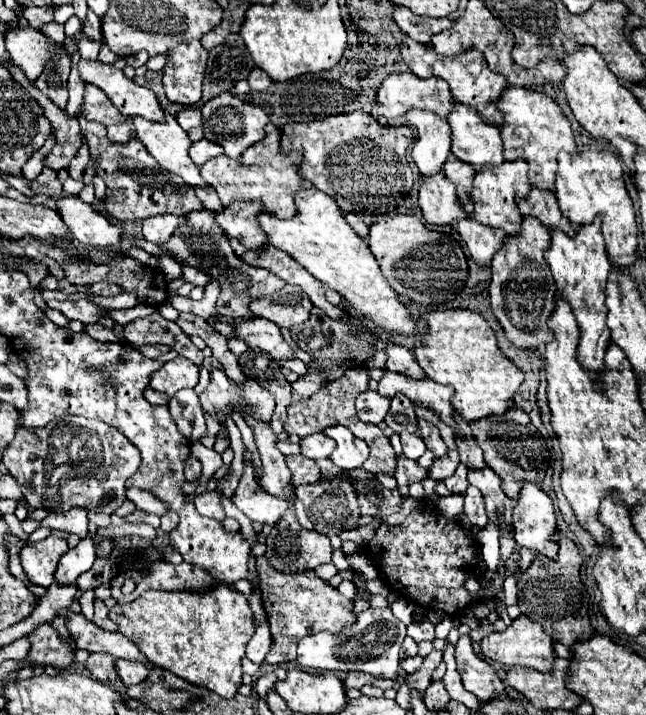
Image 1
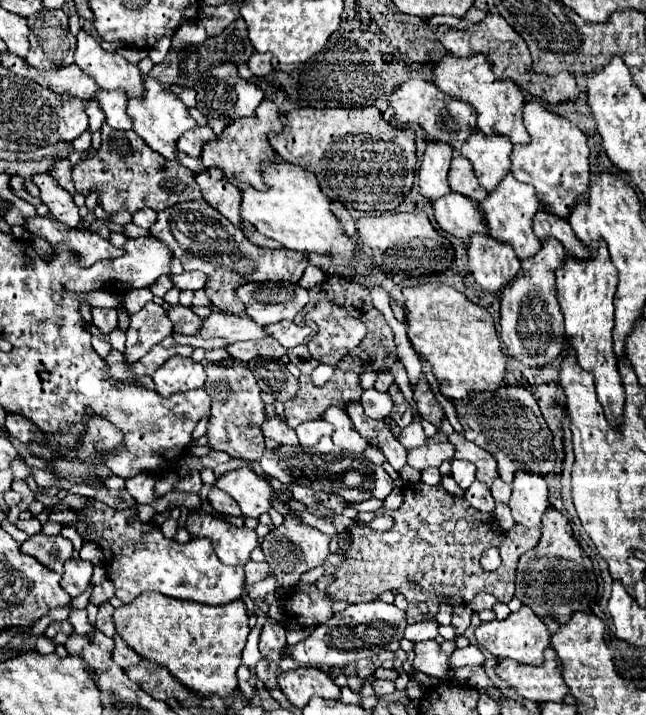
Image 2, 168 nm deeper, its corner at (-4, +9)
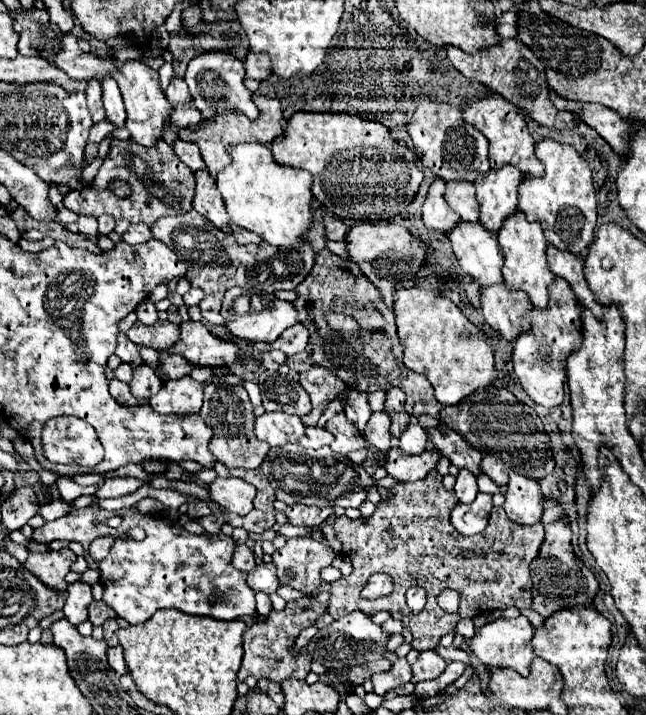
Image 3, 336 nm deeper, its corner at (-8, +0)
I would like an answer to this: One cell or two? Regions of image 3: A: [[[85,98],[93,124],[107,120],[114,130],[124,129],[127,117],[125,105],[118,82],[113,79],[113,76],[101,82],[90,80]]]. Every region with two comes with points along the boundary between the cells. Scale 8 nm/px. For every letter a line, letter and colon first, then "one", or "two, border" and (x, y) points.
A: two, border (101, 82), (100, 98), (105, 119)

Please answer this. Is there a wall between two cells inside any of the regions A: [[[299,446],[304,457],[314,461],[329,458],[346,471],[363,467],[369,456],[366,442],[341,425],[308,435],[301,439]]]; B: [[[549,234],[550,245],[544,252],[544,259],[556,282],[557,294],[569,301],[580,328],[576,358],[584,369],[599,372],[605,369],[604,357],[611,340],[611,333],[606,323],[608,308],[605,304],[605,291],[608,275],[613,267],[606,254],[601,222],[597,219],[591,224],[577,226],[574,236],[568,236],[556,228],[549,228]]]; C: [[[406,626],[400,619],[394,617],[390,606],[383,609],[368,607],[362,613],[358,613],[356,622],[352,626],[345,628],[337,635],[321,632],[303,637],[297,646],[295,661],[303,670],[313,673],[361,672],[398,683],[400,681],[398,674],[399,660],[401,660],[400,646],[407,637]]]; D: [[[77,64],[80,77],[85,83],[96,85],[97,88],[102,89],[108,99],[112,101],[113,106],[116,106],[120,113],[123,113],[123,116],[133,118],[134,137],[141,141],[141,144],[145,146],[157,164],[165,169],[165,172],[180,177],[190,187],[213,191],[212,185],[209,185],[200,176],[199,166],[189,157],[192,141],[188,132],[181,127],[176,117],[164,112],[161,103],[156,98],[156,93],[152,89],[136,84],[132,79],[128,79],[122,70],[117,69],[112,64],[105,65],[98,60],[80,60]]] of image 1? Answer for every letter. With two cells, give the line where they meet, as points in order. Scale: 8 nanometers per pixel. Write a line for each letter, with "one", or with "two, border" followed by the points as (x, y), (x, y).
A: two, border (322, 432), (335, 442), (329, 458)
B: one
C: one
D: two, border (165, 113), (164, 120), (160, 122), (153, 122), (139, 115), (132, 117)

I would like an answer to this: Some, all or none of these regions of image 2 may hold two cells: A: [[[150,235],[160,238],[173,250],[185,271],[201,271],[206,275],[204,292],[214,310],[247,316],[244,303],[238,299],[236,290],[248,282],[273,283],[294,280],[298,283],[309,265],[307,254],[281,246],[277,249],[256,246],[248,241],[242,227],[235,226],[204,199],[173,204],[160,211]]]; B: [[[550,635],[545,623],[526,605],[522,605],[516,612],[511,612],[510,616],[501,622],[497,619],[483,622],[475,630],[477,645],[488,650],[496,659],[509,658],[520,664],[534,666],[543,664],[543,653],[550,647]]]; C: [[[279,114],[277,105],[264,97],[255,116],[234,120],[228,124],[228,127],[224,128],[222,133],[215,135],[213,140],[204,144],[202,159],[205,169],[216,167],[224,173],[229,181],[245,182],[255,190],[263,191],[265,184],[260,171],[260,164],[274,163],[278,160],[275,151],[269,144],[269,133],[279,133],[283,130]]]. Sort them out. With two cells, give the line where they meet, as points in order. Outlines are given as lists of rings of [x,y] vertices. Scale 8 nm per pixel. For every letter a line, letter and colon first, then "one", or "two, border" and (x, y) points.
A: one
B: one
C: one

